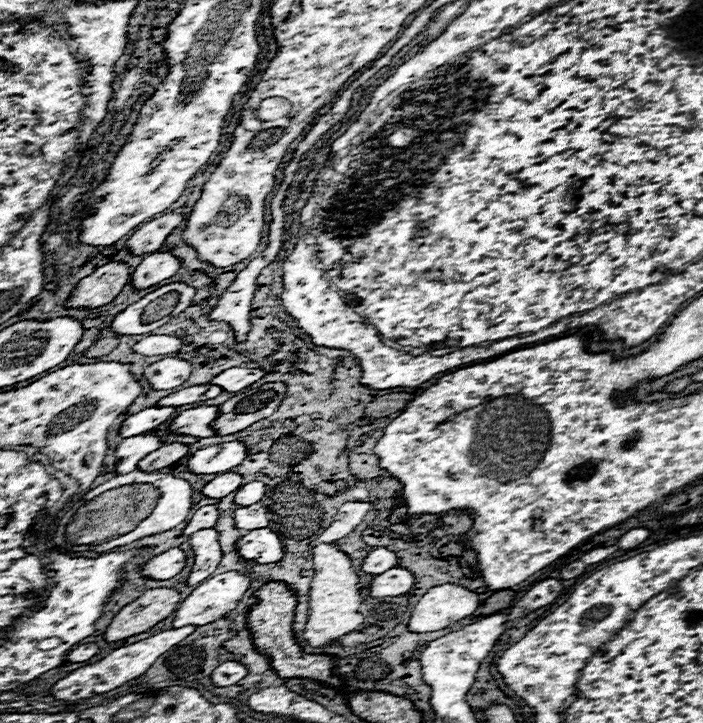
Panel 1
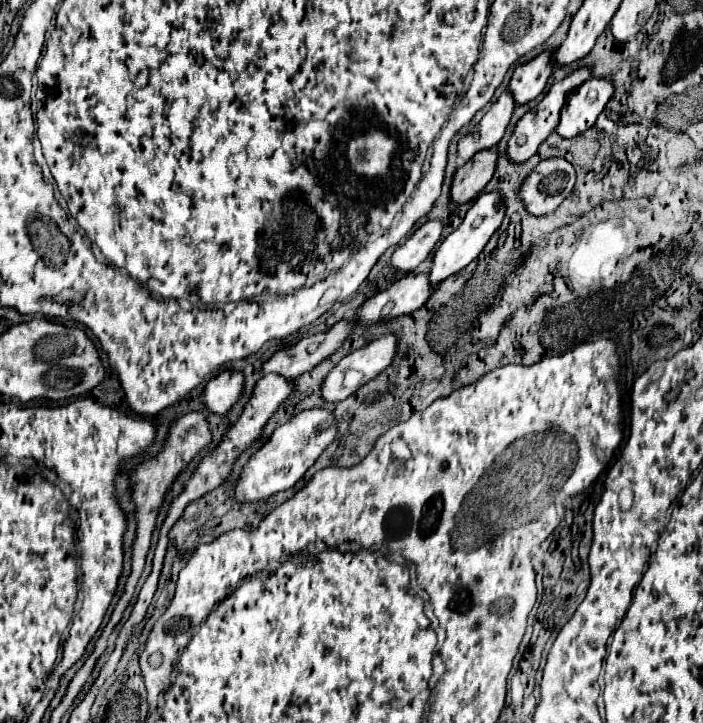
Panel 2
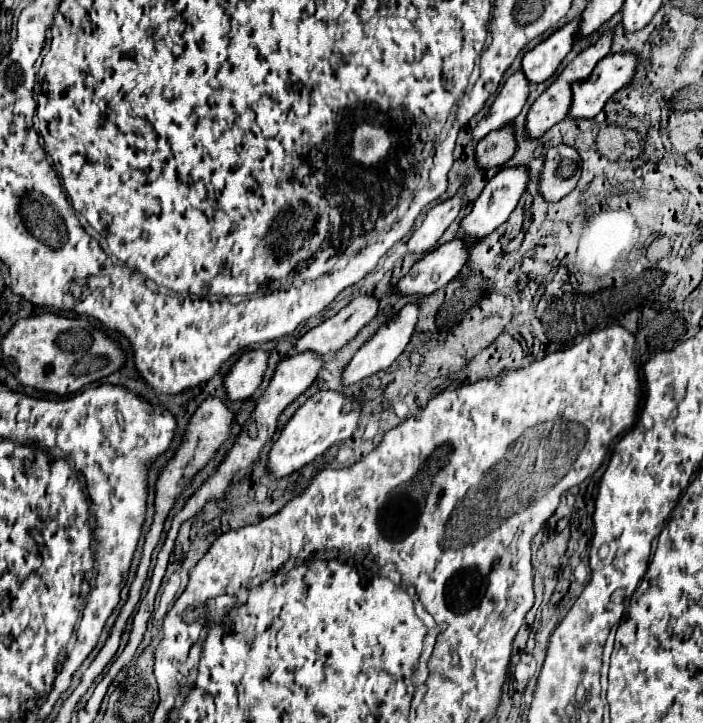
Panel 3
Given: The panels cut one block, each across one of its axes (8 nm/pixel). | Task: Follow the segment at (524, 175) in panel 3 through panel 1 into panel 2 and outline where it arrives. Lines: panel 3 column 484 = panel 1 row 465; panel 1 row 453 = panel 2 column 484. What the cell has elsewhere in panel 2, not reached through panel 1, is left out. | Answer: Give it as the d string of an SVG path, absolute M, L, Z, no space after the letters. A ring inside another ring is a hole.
M492 192L492 194L480 194L476 198L476 202L472 204L472 208L468 210L466 218L462 220L462 224L438 246L438 250L434 252L434 258L432 258L432 266L430 266L430 272L428 272L428 278L430 278L430 284L432 288L436 288L438 284L442 284L446 278L454 276L456 272L464 270L472 260L478 258L478 254L484 250L484 246L488 244L490 236L496 232L496 228L500 226L502 222L502 216L504 216L504 208L500 206L498 202L498 194Z

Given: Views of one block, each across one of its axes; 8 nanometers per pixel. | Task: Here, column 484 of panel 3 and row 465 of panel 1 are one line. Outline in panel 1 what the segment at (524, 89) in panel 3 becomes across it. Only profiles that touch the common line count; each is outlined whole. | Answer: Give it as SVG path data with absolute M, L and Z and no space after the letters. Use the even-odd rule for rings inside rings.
M140 434L140 436L132 436L132 438L124 438L114 456L118 458L118 464L116 464L116 472L118 474L126 474L126 472L132 472L136 468L136 464L148 456L148 452L154 452L156 448L160 448L160 440L152 434Z

